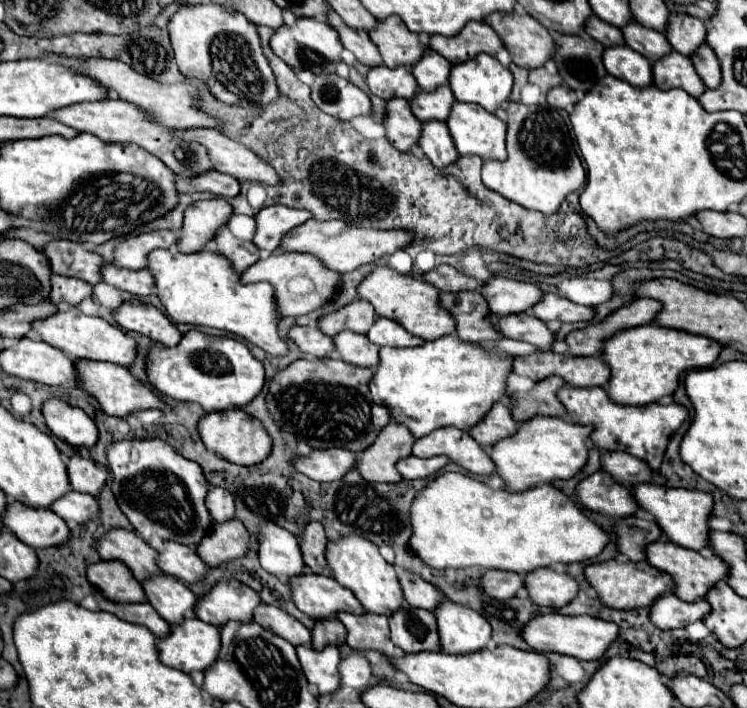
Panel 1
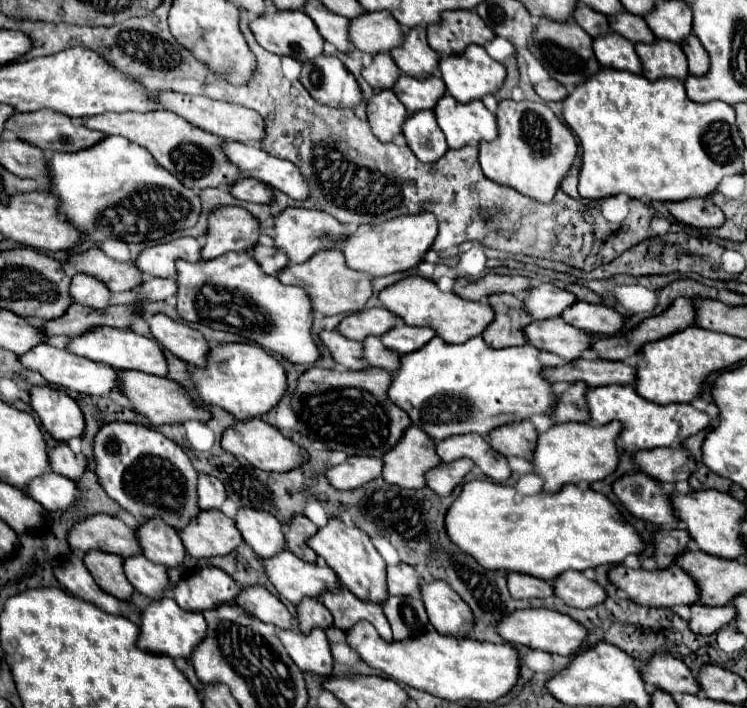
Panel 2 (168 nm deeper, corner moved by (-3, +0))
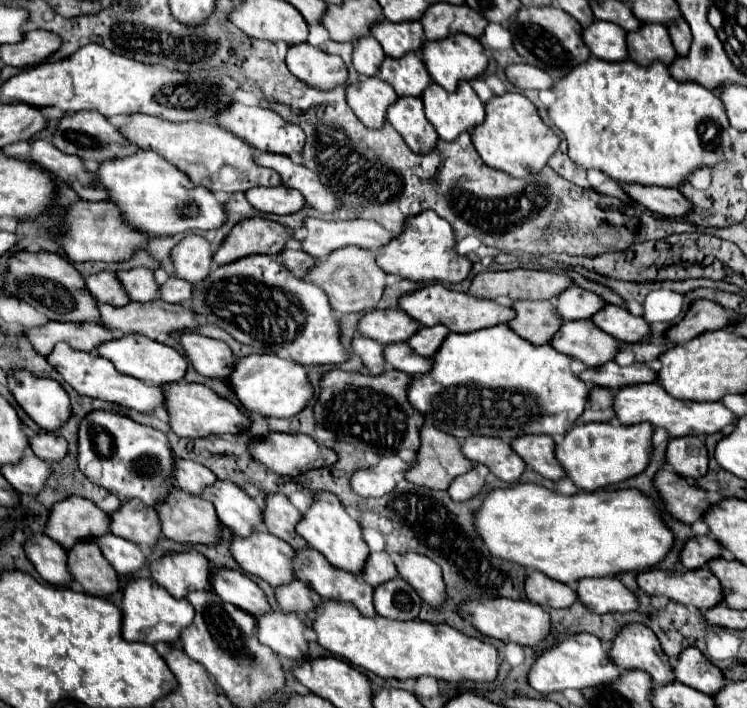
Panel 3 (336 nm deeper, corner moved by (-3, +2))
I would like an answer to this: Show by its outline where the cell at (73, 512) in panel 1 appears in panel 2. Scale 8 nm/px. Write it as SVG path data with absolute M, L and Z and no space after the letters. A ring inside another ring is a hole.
M46 473L44 477L36 477L28 483L26 493L38 501L48 511L66 509L74 503L76 485L68 477L60 477L58 473Z

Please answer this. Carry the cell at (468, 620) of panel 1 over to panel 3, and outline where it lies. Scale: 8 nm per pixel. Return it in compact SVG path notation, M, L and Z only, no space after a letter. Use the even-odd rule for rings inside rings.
M406 553L402 557L402 563L398 565L398 573L414 587L424 603L428 603L432 609L442 609L448 595L442 571L440 567L436 567L436 563L432 563L432 559Z

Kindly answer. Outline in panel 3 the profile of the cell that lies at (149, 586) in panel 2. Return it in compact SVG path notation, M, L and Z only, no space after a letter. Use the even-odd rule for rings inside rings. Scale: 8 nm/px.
M112 533L98 537L98 547L120 575L130 577L146 565L146 557L140 547L136 547L136 543L128 543Z

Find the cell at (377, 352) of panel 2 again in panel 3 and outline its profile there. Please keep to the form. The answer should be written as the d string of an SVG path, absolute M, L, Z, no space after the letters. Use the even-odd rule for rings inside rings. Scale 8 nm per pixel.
M390 343L384 347L384 359L390 367L404 371L408 375L422 375L430 371L430 359L416 355L406 343Z

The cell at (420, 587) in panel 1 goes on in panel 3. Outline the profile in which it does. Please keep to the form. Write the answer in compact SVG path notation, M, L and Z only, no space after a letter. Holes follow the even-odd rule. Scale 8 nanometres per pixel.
M382 551L382 553L372 553L368 557L368 563L366 563L366 569L362 573L362 579L366 583L370 583L372 587L378 587L380 583L386 583L386 581L392 581L398 577L398 569L392 561L392 557Z

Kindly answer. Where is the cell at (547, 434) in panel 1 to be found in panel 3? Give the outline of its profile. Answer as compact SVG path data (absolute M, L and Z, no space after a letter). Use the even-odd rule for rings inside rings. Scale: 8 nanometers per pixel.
M582 423L582 425L574 425L572 431L568 431L562 439L558 439L556 443L556 459L562 465L562 469L566 471L566 477L584 491L596 491L602 489L610 483L620 483L632 475L638 475L646 469L648 465L648 457L650 457L650 439L652 439L654 429L650 427L650 423L636 423L636 425L620 425L620 423Z

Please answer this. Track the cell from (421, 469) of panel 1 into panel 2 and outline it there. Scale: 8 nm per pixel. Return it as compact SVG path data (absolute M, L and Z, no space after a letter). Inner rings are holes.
M458 459L452 463L442 463L440 467L434 467L426 473L428 487L436 491L438 495L450 495L456 485L462 483L462 479L472 471L474 461L472 459Z

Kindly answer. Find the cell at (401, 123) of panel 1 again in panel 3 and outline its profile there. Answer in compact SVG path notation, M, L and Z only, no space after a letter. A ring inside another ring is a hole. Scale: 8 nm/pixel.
M360 77L358 83L346 87L346 101L350 109L368 129L384 127L392 99L398 99L396 91L378 77Z

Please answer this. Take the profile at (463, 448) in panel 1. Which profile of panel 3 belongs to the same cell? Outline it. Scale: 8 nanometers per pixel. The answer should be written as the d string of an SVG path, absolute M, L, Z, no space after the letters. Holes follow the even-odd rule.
M468 437L462 443L462 455L470 461L484 463L490 473L506 483L516 483L526 463L510 449L510 445L498 437Z

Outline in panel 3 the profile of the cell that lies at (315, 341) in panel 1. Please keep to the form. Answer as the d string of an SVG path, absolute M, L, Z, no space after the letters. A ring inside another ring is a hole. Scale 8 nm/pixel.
M354 337L352 339L352 351L362 359L364 367L372 375L380 375L384 369L384 357L382 357L382 345L378 341L372 341L368 337Z

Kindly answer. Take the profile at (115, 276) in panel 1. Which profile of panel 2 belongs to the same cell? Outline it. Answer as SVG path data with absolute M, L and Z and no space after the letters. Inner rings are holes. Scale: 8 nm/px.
M146 279L140 289L140 293L146 295L148 301L164 301L172 295L176 295L176 279Z

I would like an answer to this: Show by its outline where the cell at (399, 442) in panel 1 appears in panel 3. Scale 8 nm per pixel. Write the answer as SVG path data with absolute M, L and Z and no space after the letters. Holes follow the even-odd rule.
M420 429L420 449L404 479L428 489L446 489L456 475L468 471L474 463L460 455L460 443L450 435L434 429Z

